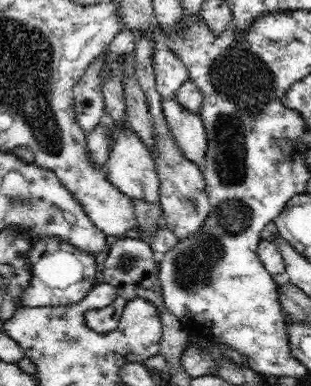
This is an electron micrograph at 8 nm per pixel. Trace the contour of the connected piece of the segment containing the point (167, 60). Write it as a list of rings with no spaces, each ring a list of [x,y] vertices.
[[[155,49],[153,64],[159,96],[162,100],[175,99],[181,85],[189,79],[187,67],[171,49]]]

